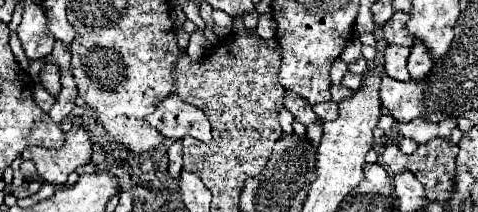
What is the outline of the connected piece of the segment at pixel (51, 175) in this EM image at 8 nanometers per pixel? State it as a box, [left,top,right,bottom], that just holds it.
[23,125,91,185]

